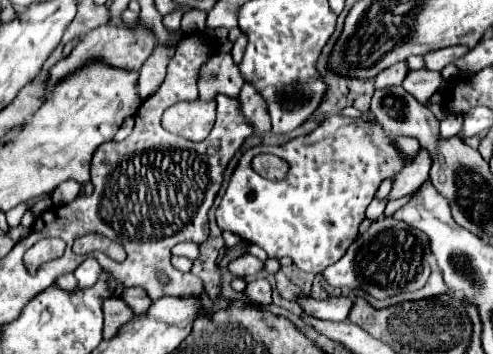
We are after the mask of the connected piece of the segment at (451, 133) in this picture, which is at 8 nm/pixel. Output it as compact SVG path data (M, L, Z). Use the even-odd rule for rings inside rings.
M449 113L445 119L441 119L441 139L455 137L461 131L461 125L463 125L463 117Z

